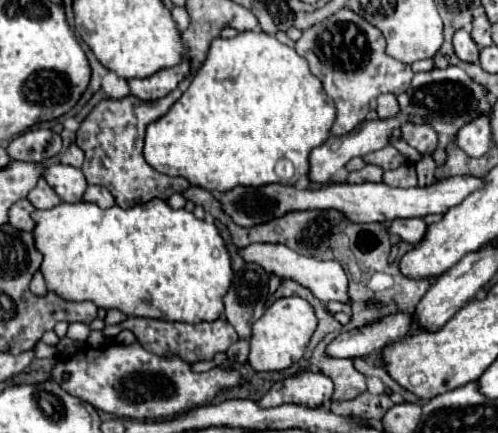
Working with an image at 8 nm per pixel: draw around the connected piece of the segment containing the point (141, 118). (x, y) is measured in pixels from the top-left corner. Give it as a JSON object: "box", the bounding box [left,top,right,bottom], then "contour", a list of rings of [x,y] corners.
{"box":[76,71,192,209],"contour":[[[192,71],[182,79],[182,83],[168,93],[162,99],[156,101],[142,101],[134,95],[126,95],[122,99],[102,99],[80,123],[76,145],[86,153],[82,173],[88,181],[88,185],[102,185],[106,187],[114,199],[116,205],[128,209],[140,203],[148,203],[150,199],[168,199],[174,193],[182,193],[190,187],[188,179],[172,179],[168,175],[158,173],[154,167],[150,167],[142,155],[144,147],[144,133],[148,123],[156,121],[160,115],[164,115],[172,103],[188,89],[192,81]]]}

